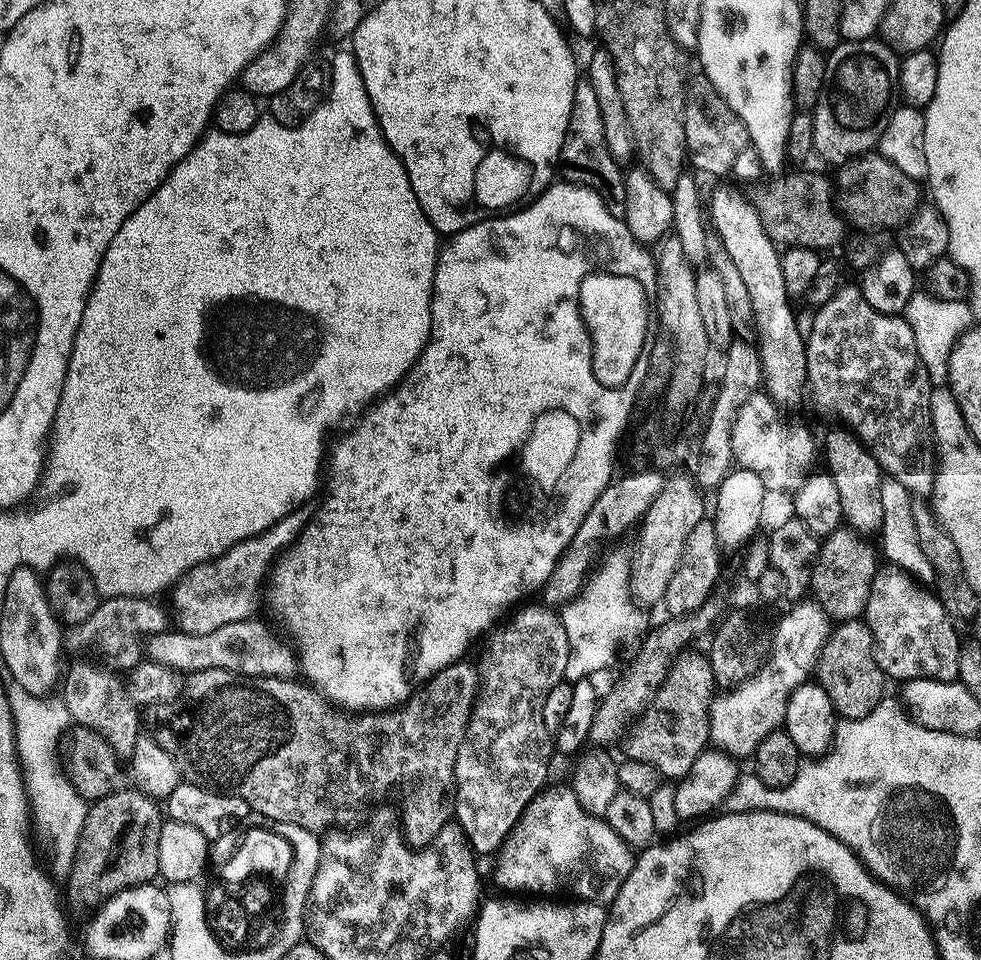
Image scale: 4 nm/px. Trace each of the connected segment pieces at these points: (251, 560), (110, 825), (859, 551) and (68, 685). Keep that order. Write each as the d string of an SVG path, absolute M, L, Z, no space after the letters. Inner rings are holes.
M311 507L296 508L289 516L274 522L274 526L270 526L262 534L235 544L217 560L208 560L207 563L192 568L170 592L171 611L174 613L175 623L176 620L180 623L177 624L179 631L210 634L220 626L253 619L257 615L256 607L260 604L260 596L262 600L262 589L274 568L274 561L296 543L296 537L308 527L313 516Z
M135 786L111 792L89 807L68 876L68 896L80 908L97 906L127 888L157 879L158 838L166 822L155 799Z
M847 527L836 528L823 537L816 553L816 562L812 565L810 592L813 592L815 603L823 608L826 615L836 622L855 620L863 617L864 608L868 605L872 579L877 574L878 552L867 544L861 533Z
M76 660L69 668L67 665L62 672L62 695L73 725L92 728L116 751L117 757L128 758L134 750L134 742L142 734L142 716L132 716L132 704L124 700L124 692L120 692L120 684L116 684L117 673L100 664Z

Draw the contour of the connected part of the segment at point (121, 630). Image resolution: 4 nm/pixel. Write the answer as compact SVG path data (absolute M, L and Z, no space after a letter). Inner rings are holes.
M109 596L101 599L94 614L90 614L90 618L75 629L76 640L80 644L93 644L113 669L132 670L145 659L146 641L169 631L169 613L164 613L156 603L155 599L142 596Z

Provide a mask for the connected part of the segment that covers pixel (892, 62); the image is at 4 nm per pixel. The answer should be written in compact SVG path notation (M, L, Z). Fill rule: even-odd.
M869 38L866 40L844 40L841 44L831 49L827 53L824 62L824 81L822 82L822 90L820 96L816 99L815 106L810 110L813 120L813 144L812 152L817 156L820 155L822 159L828 164L844 164L847 165L853 158L859 158L865 154L871 153L873 149L879 145L882 138L882 130L886 130L886 122L892 116L892 109L894 107L894 101L892 101L892 95L895 97L898 92L898 81L900 79L900 61L901 57L897 55L893 49L889 48L880 38Z

